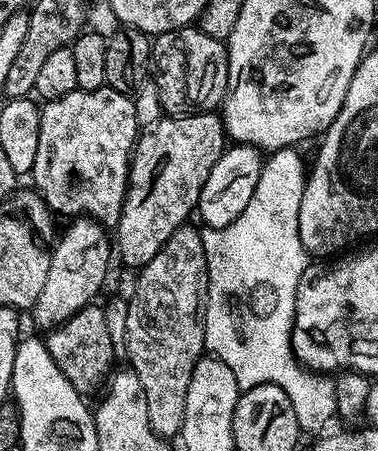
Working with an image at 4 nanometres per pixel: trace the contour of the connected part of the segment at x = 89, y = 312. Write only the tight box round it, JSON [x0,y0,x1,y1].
[45,304,117,396]

